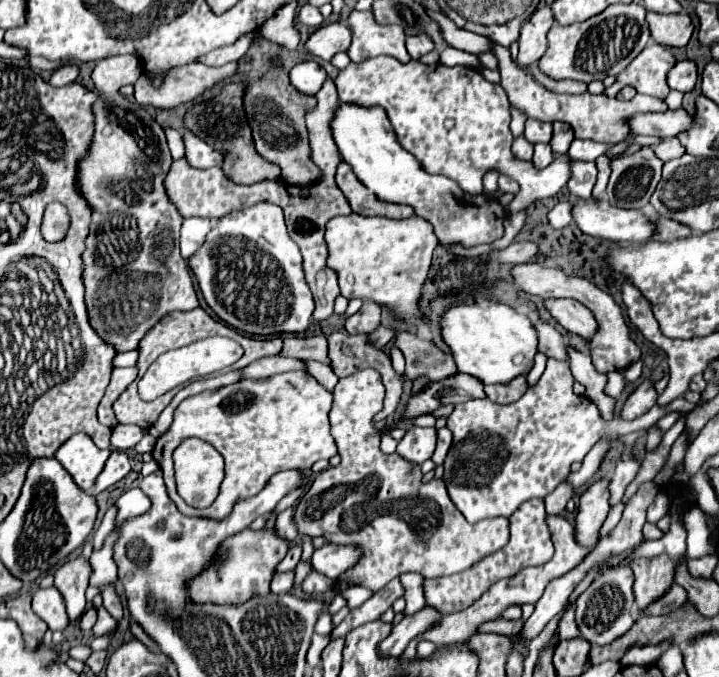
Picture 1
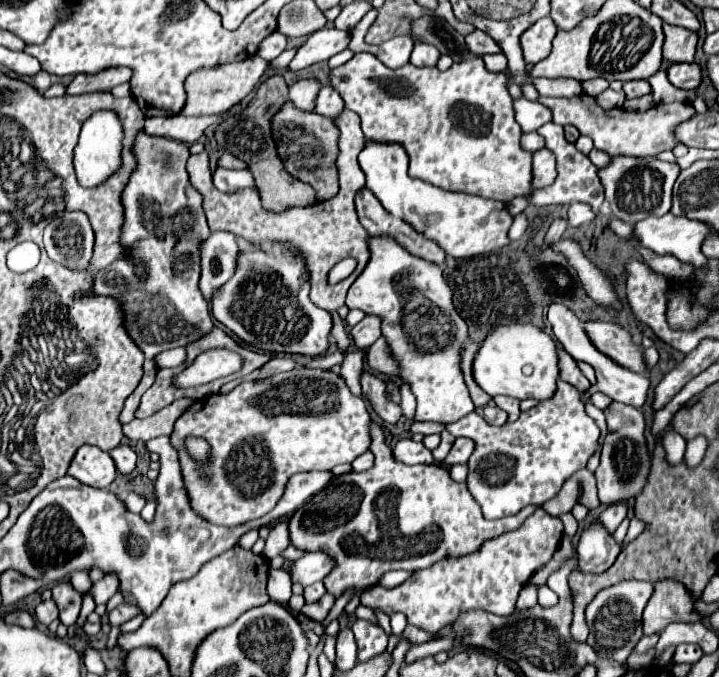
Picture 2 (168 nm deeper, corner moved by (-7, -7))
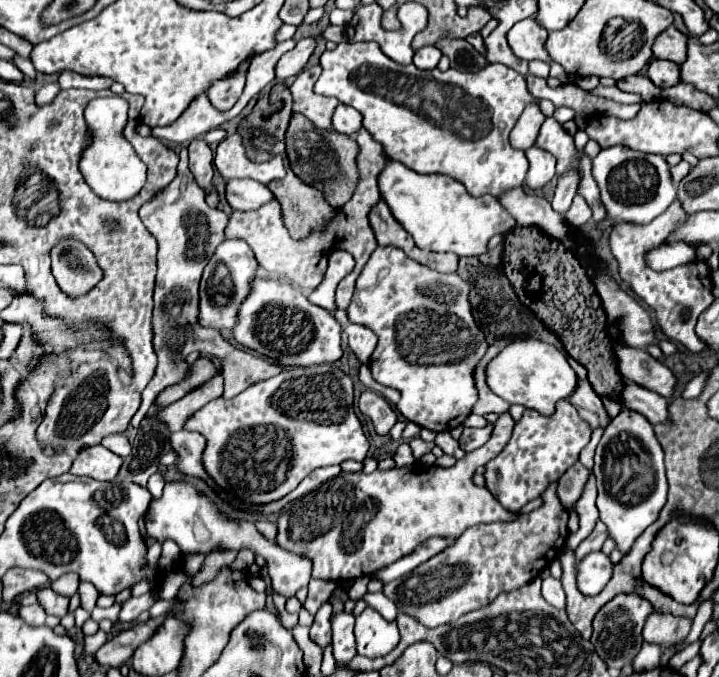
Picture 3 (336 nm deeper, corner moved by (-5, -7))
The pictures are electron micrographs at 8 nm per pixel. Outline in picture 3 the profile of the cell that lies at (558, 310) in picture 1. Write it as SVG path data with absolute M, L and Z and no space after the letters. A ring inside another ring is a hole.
M617 344L615 354L619 360L619 372L625 380L631 380L643 388L657 392L663 398L671 398L675 392L675 374L645 350L629 348L627 344Z

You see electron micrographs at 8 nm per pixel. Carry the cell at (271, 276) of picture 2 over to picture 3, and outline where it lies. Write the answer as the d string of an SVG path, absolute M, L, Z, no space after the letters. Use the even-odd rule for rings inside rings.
M263 278L253 280L253 290L241 304L239 322L233 328L233 336L245 348L281 362L281 366L317 366L337 362L343 356L341 324L329 310L311 304L297 288L289 284L277 284Z

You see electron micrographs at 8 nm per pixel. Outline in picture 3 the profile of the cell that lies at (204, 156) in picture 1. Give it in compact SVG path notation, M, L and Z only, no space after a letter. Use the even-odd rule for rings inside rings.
M249 178L227 180L225 196L227 196L227 202L233 206L233 210L241 210L241 212L261 208L263 204L275 200L275 196L267 186Z

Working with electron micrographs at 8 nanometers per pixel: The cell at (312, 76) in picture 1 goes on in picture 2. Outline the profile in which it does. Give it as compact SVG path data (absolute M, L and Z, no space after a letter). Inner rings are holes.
M323 86L321 92L317 92L317 108L315 108L317 114L337 118L343 108L345 108L345 102L341 100L341 96L337 96L337 92L333 92L333 88Z

